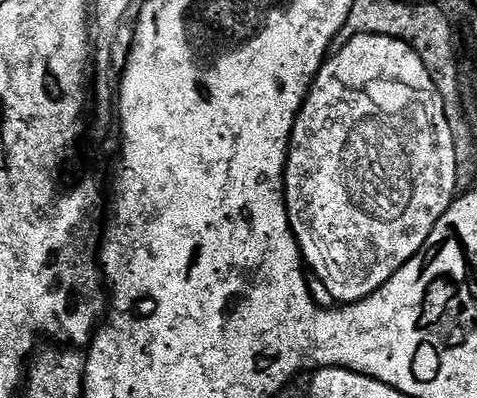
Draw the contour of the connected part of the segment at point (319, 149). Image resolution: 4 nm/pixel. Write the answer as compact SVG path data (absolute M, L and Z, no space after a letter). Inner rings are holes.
M361 33L350 36L346 45L336 53L330 52L321 69L313 76L313 83L309 86L309 94L305 96L293 129L289 132L289 153L285 156L285 210L289 216L289 227L293 237L301 249L304 264L317 272L319 280L325 284L325 289L334 297L337 303L352 303L361 301L375 292L399 267L403 267L423 247L427 235L439 223L450 205L458 196L457 189L457 146L458 142L453 136L453 125L450 114L445 113L443 101L439 92L431 83L431 76L427 73L423 59L405 41L394 37L385 37L377 33Z

